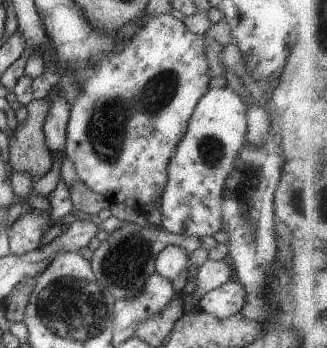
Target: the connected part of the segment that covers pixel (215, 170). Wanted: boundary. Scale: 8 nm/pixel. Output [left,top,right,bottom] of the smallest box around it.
[160,87,247,236]

